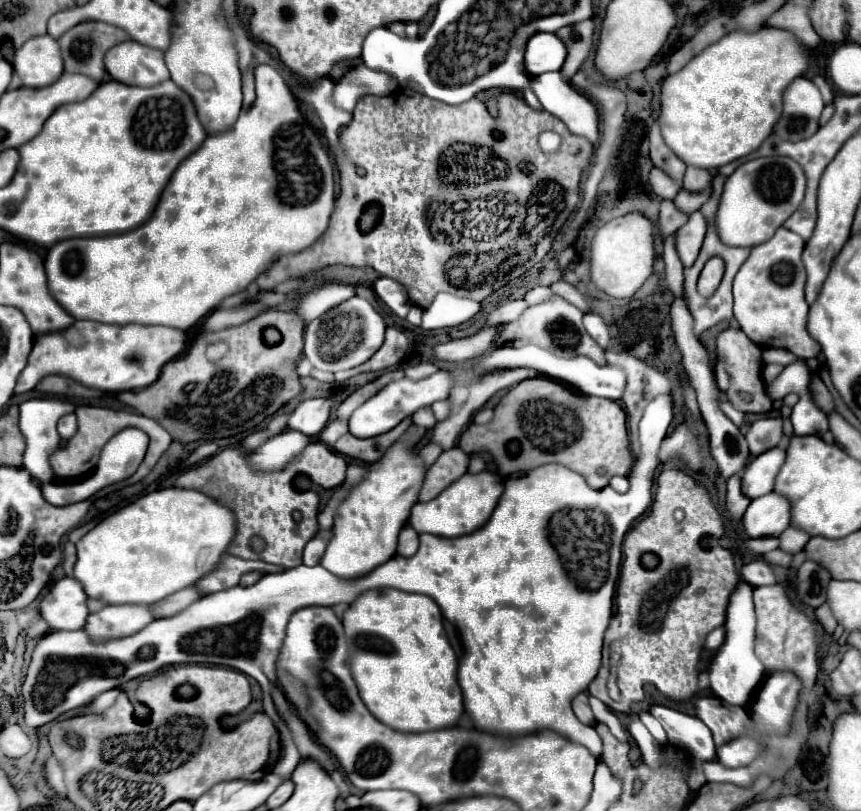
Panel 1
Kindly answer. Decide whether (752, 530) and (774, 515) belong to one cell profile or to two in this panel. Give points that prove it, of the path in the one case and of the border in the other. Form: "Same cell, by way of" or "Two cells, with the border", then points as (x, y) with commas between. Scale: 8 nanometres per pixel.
Same cell, by way of (763, 521)

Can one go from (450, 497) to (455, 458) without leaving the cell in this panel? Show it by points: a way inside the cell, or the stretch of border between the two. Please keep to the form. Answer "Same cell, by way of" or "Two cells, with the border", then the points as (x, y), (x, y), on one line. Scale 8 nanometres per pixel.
Two cells, with the border (418, 501), (429, 502), (434, 500), (445, 488), (448, 488), (453, 482), (459, 480), (463, 474), (468, 472)

